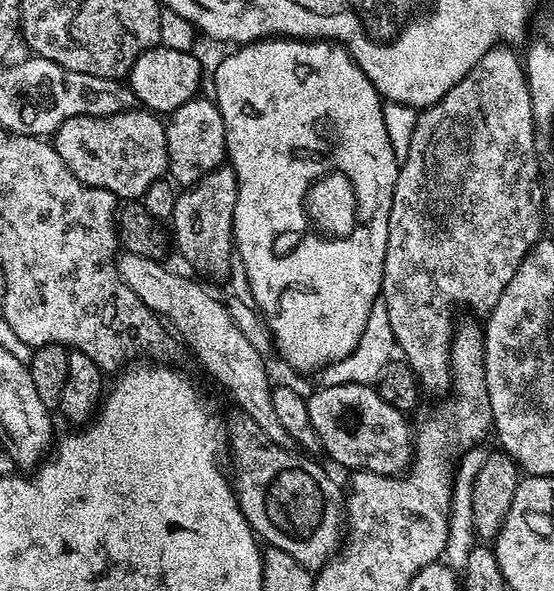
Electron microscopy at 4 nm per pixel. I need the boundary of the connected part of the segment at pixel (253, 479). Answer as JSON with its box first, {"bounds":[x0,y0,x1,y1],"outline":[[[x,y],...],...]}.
{"bounds":[225,411,291,543],"outline":[[[242,411],[236,412],[236,417],[231,421],[231,430],[226,430],[225,437],[229,442],[229,457],[231,453],[231,461],[235,464],[235,477],[233,473],[235,498],[245,519],[251,524],[251,530],[264,542],[266,542],[265,540],[267,543],[278,542],[280,540],[279,529],[275,529],[275,525],[271,525],[271,521],[267,521],[267,513],[263,513],[263,489],[267,489],[267,481],[271,481],[271,476],[279,473],[279,469],[283,469],[283,465],[291,465],[291,451],[282,449],[277,443],[273,443],[273,439],[269,439],[269,435],[265,435],[265,431],[261,431],[261,427],[257,427],[257,423],[253,423],[253,419],[246,417]]]}

